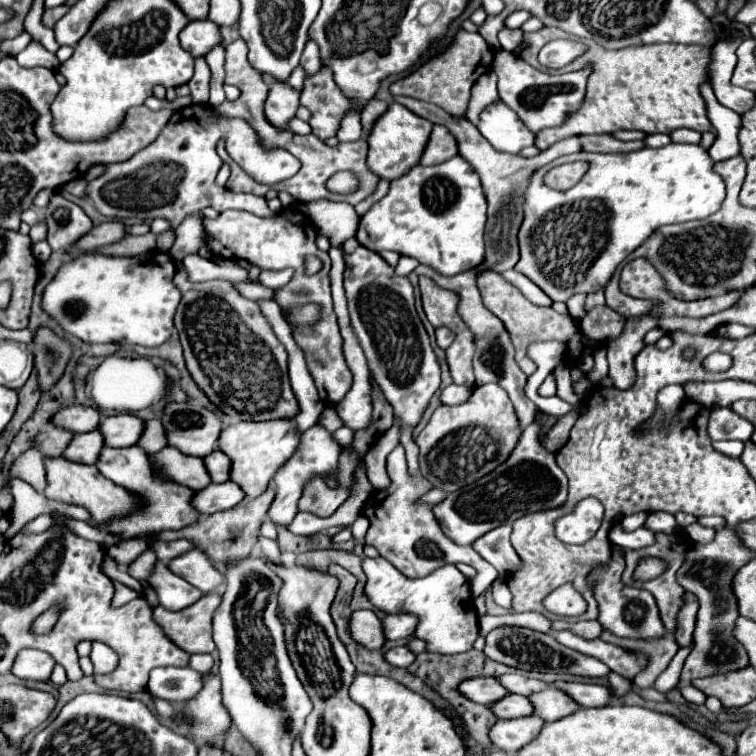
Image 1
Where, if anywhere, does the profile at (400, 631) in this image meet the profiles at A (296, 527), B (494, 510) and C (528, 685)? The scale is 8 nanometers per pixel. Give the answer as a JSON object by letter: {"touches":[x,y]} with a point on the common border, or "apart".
{"A":"apart","B":"apart","C":"apart"}

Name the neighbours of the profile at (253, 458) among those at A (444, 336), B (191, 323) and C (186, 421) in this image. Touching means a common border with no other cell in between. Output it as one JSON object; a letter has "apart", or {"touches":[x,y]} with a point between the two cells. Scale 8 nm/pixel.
{"A":"apart","B":{"touches":[263,421]},"C":{"touches":[218,437]}}

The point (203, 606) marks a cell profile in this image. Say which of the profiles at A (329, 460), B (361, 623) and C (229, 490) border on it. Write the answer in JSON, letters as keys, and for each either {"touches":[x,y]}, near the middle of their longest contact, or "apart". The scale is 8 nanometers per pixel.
{"A":"apart","B":"apart","C":"apart"}

